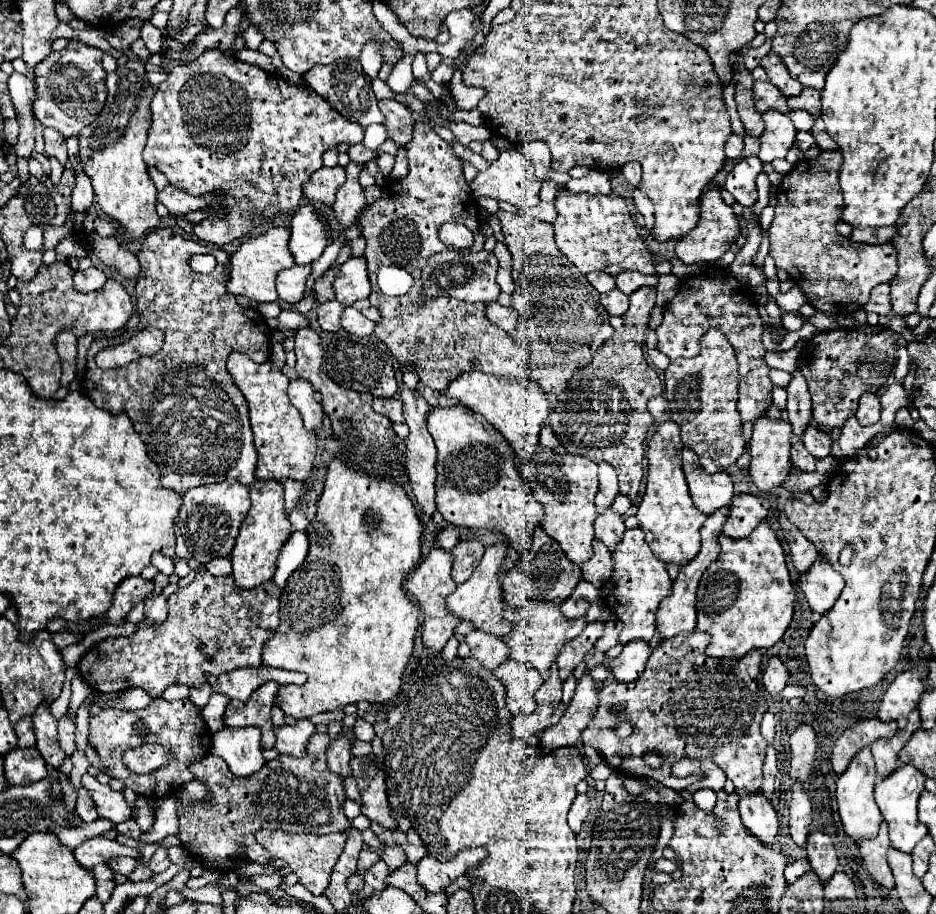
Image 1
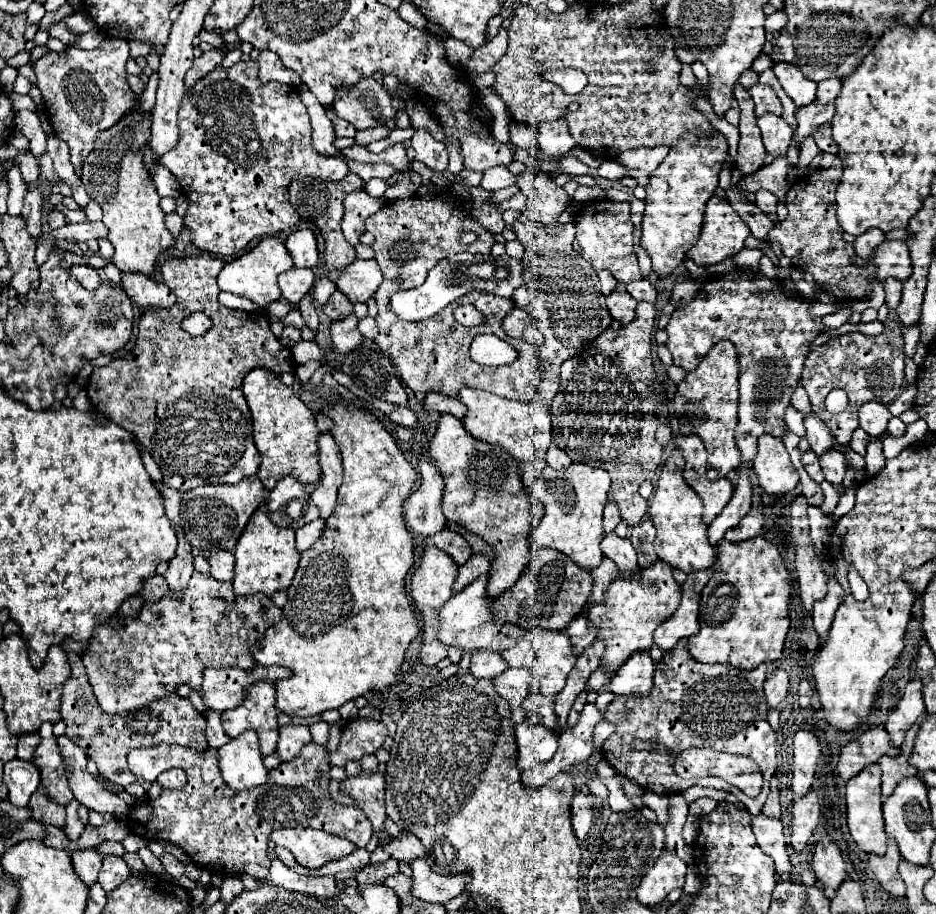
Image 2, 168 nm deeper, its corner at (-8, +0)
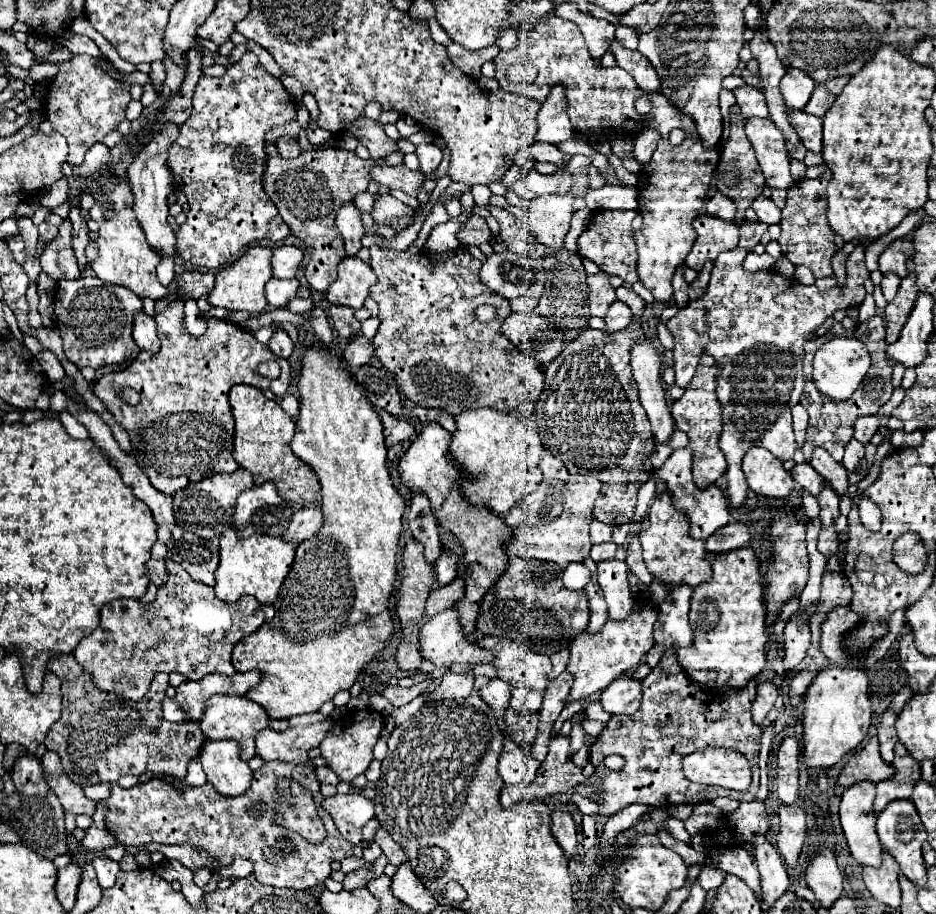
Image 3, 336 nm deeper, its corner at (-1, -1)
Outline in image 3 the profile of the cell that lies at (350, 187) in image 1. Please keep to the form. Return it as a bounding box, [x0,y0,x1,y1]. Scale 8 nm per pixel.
[337,204,365,256]

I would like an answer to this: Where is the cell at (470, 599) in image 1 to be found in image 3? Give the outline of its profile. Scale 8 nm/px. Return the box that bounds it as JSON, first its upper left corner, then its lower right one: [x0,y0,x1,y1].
[419,608,493,668]

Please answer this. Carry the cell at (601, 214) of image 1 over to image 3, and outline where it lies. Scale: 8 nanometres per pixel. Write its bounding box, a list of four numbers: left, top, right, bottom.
[579,210,639,284]

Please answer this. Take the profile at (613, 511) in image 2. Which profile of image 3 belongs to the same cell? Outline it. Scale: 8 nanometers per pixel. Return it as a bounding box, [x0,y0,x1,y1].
[589,520,613,544]

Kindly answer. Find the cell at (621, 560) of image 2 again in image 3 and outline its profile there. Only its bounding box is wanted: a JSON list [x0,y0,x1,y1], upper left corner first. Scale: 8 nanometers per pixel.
[597,560,633,622]

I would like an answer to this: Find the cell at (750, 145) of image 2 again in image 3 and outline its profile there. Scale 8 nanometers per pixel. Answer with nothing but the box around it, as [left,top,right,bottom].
[713,116,765,226]

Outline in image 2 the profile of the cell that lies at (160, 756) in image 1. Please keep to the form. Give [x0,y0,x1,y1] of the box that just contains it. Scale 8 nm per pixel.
[128,743,374,877]

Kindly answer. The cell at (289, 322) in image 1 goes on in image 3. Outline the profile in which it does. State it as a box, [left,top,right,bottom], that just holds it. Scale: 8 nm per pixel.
[269,330,293,358]

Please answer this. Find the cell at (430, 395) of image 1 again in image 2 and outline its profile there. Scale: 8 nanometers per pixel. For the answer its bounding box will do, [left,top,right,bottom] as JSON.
[424,391,466,419]

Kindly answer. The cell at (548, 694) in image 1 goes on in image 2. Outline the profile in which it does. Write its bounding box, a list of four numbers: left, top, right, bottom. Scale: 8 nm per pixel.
[524,694,558,727]

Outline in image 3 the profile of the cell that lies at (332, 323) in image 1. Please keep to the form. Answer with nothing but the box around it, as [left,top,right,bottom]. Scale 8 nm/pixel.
[343,334,375,368]

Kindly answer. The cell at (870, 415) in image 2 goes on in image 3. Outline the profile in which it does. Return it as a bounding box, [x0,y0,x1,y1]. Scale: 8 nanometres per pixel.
[853,416,881,444]

